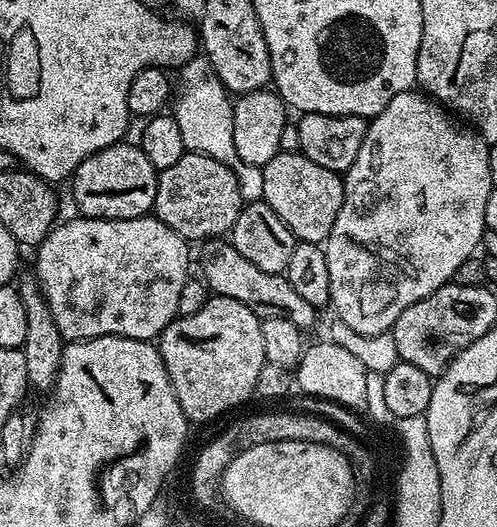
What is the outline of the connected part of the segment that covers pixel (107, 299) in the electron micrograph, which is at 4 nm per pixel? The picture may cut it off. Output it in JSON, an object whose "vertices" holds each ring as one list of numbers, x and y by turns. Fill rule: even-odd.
{"vertices":[[76,215,73,221,61,220,52,230,48,232,45,241,40,242,36,253,35,280,40,282,40,292,48,301,50,315,54,315,54,323,58,323,58,331,63,335,65,342,89,341,95,337,129,337,139,341,155,342,161,331,178,316,178,298,182,295,182,287,190,280,188,273,188,249,189,242,179,237,174,230,166,227,154,215,135,217,134,219,102,219,101,217,85,217]]}

